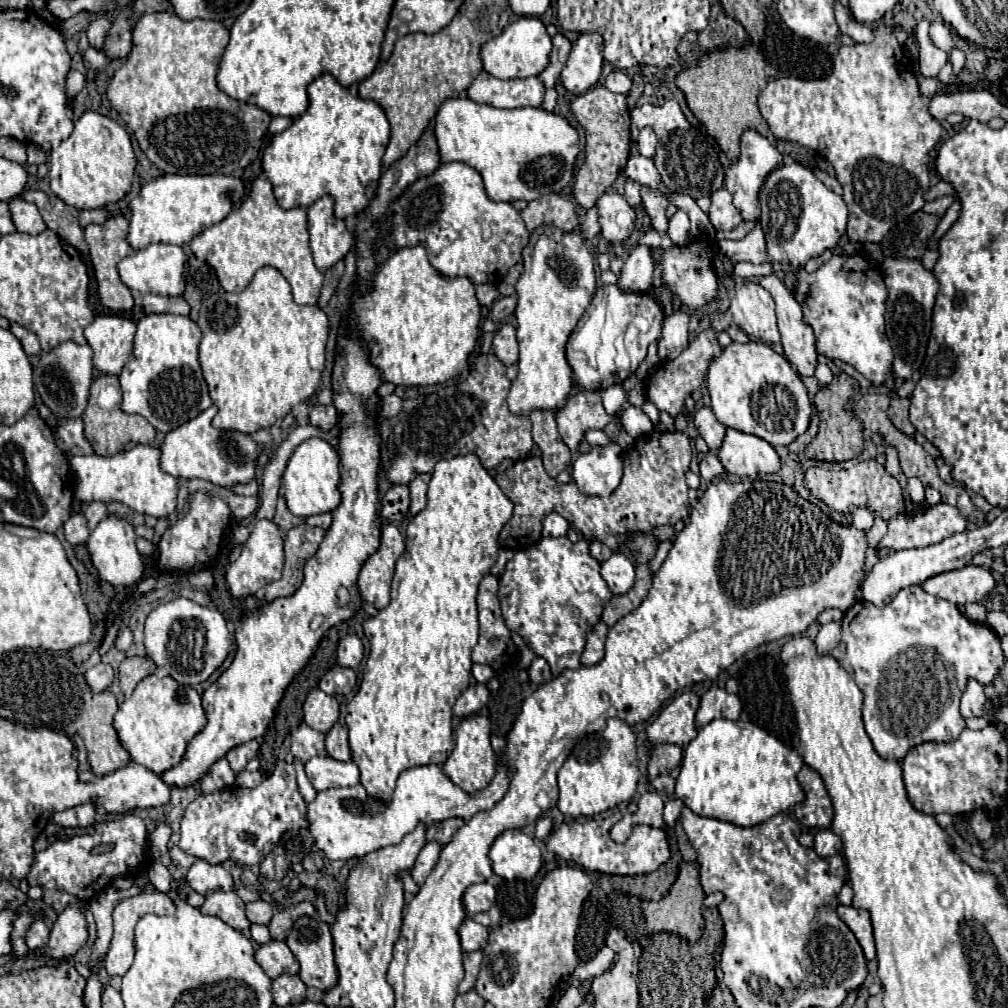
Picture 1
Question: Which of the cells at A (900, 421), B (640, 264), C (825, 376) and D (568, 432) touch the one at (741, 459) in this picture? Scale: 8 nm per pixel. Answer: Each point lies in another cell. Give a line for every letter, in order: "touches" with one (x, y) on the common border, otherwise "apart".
A: apart
B: apart
C: apart
D: apart

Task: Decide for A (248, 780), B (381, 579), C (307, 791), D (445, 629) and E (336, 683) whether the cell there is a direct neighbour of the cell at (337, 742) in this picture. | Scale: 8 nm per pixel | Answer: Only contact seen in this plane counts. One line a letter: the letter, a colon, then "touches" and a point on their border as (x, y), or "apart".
A: apart
B: apart
C: apart
D: touches (348, 742)
E: apart

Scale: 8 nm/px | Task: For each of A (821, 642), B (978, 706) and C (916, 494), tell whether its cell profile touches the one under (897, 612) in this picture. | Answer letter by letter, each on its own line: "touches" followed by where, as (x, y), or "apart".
A: touches (840, 631)
B: touches (964, 690)
C: apart

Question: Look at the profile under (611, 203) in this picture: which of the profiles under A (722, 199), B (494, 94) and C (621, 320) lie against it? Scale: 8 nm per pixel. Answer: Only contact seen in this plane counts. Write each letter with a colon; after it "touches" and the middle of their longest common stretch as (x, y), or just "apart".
A: apart
B: apart
C: apart

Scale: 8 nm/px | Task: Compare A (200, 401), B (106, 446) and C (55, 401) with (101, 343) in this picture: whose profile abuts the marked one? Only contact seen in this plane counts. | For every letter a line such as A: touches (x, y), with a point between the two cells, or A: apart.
A: touches (132, 349)
B: touches (110, 374)
C: touches (92, 354)

